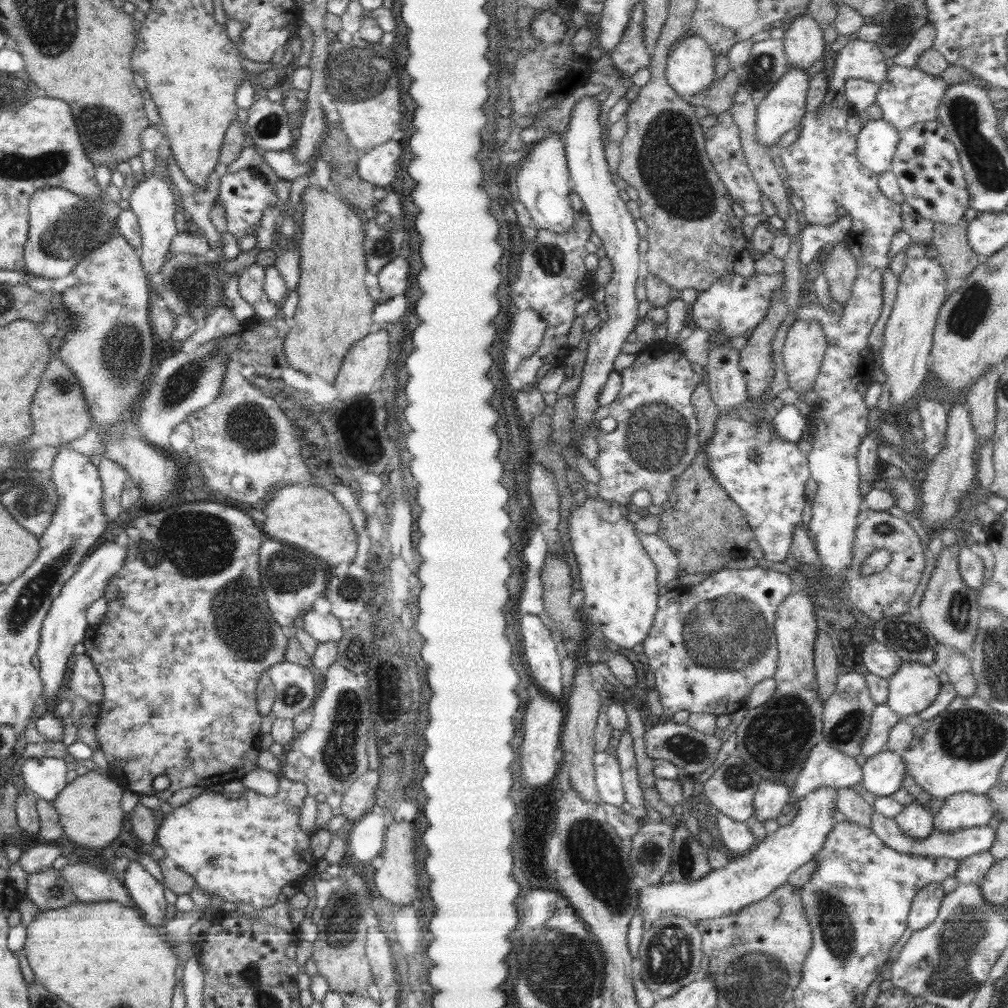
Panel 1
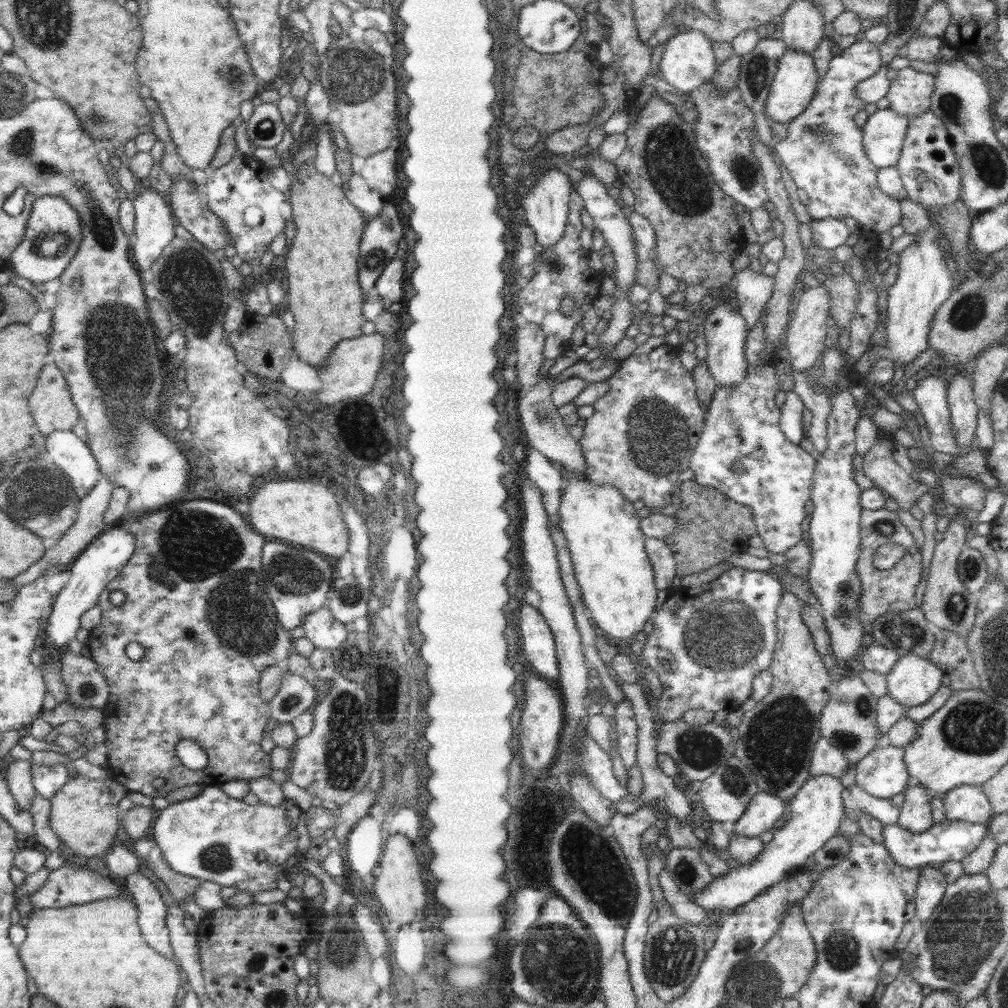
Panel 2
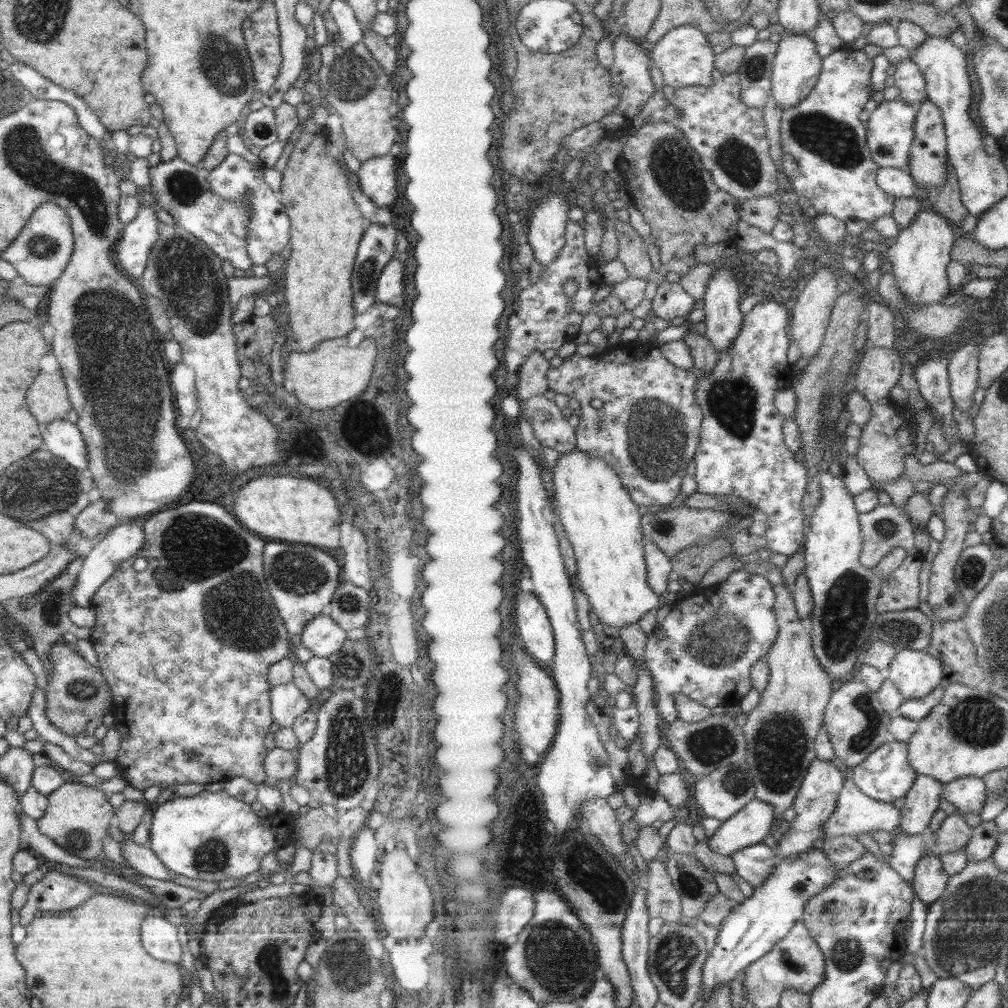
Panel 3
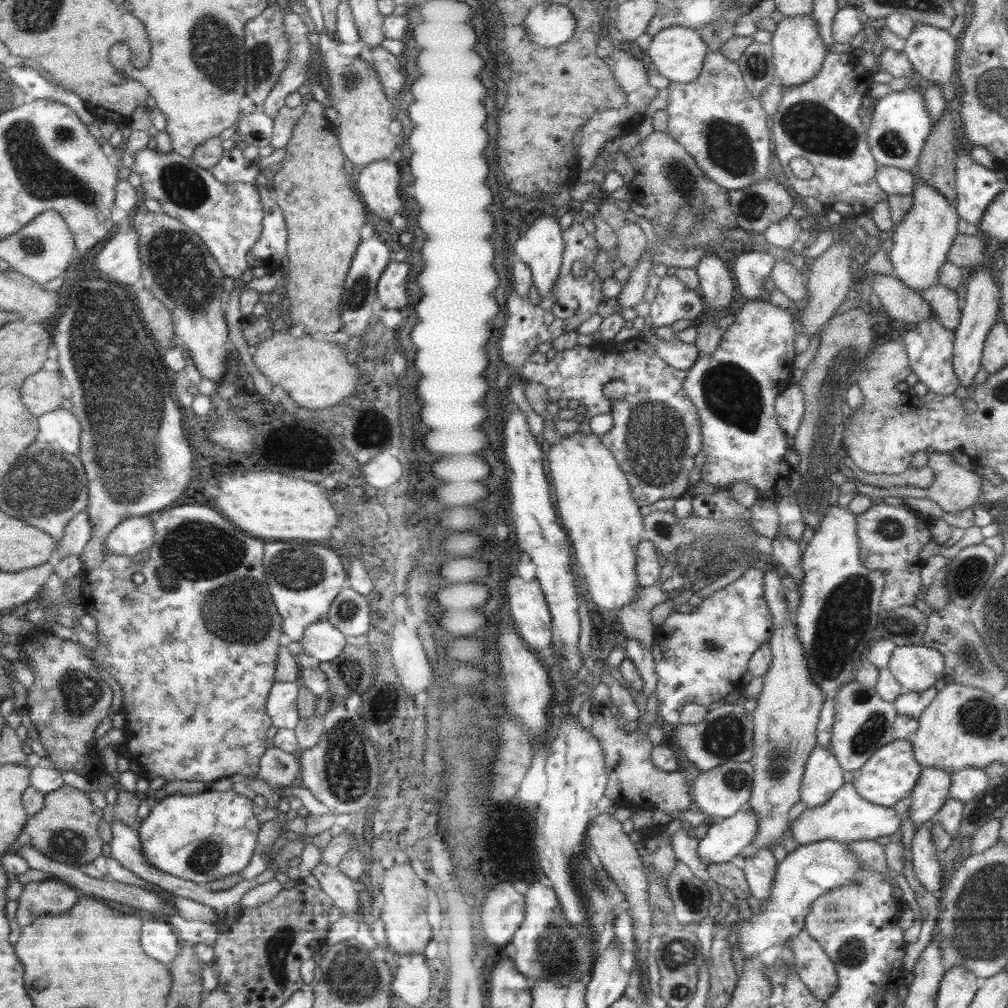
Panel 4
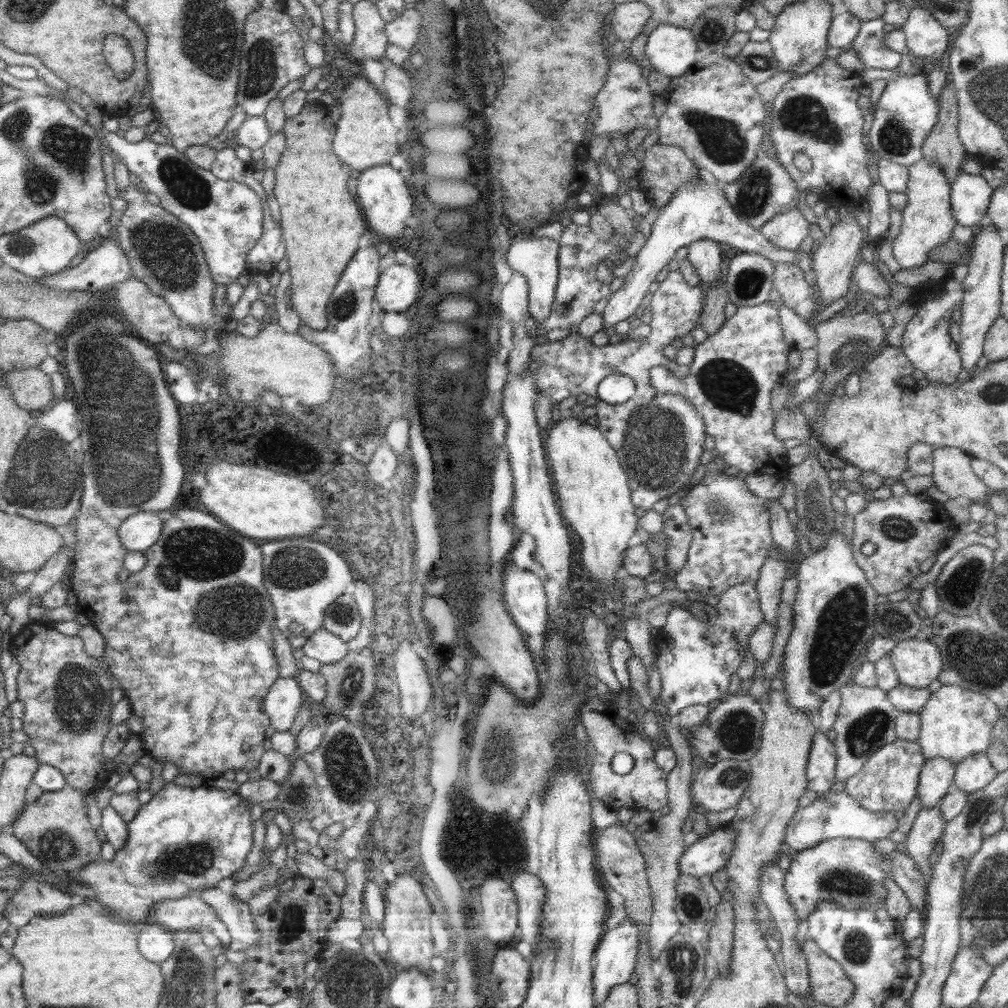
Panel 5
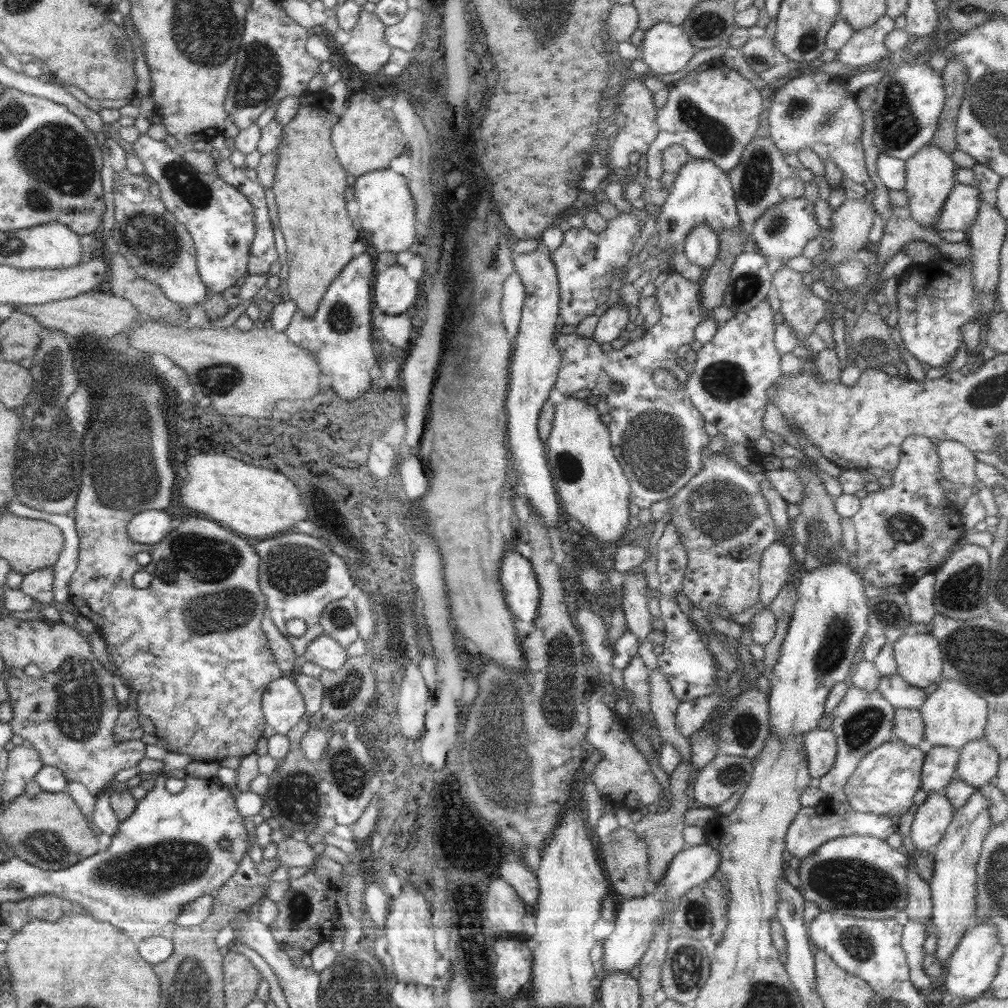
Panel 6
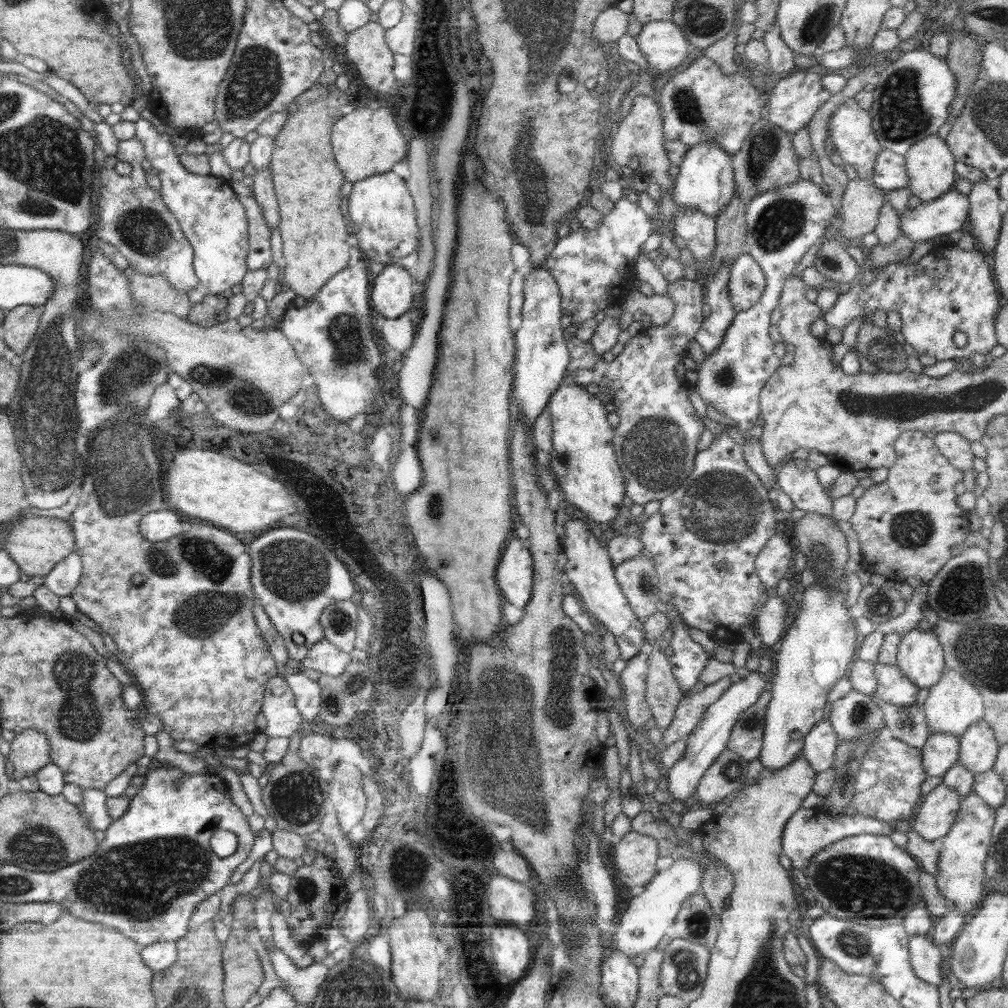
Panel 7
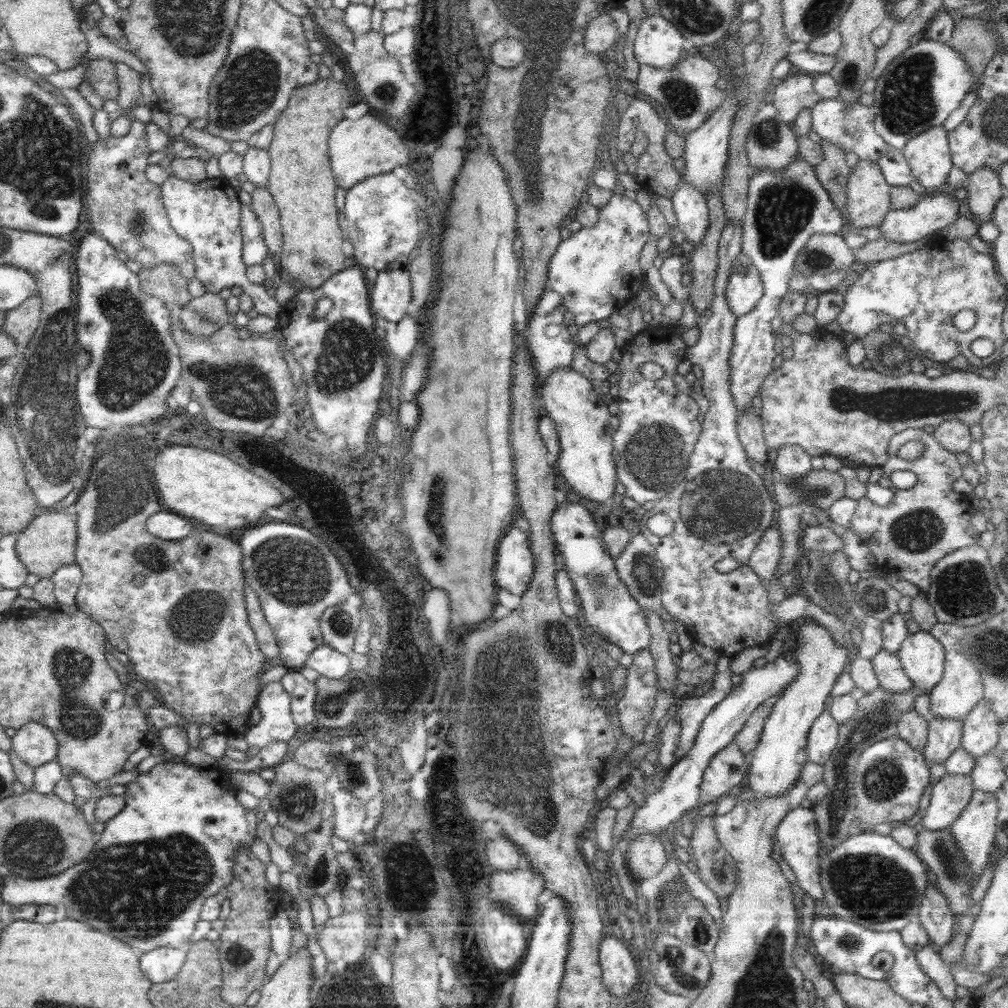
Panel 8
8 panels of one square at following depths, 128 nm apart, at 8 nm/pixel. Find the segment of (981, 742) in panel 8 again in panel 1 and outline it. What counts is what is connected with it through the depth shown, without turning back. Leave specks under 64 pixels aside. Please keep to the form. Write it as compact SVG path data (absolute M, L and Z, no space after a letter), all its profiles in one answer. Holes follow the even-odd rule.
M958 792L944 801L940 812L933 816L933 831L949 834L987 826L996 817L988 796Z

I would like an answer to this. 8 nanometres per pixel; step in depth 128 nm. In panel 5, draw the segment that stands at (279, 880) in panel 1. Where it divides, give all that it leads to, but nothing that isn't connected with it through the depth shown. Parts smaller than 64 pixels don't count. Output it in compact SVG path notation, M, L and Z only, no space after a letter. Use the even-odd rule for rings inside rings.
M166 782L164 787L156 794L153 794L152 800L148 804L140 806L140 810L136 814L136 817L127 824L129 831L128 843L122 848L122 851L116 851L116 856L112 860L94 860L86 866L82 866L80 871L66 872L66 874L53 874L61 879L61 882L49 884L53 888L69 892L70 894L77 893L77 891L70 890L71 884L75 886L87 886L89 891L92 891L94 895L92 897L86 897L82 895L85 900L93 901L95 904L101 906L103 909L108 910L109 914L112 914L116 920L130 920L130 922L148 922L148 918L152 915L152 905L154 903L170 898L177 899L185 897L186 895L192 895L192 893L204 890L206 887L216 887L217 883L225 878L232 878L236 872L238 872L245 864L249 863L249 853L251 852L253 844L253 824L250 816L251 810L245 802L245 798L242 797L236 790L222 790L215 787L204 787L202 785L198 787L189 787L175 784L175 782ZM63 878L69 878L71 880L70 885L66 885L63 882Z

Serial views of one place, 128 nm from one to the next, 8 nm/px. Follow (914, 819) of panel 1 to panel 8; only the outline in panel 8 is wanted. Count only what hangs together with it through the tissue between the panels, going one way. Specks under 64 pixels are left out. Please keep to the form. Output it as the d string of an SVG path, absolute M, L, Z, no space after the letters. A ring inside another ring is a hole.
M931 716L928 719L928 738L923 755L925 762L944 764L954 750L961 748L963 720Z

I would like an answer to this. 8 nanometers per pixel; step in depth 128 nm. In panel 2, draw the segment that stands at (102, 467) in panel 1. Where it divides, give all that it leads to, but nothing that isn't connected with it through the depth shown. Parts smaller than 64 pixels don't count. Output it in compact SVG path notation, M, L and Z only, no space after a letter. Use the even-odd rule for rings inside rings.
M102 475L96 487L90 490L90 492L80 500L76 522L55 542L52 548L46 550L44 556L42 556L36 564L32 564L28 570L24 570L22 574L14 576L11 580L6 580L5 584L18 588L20 585L32 583L32 581L34 581L46 567L50 567L50 565L60 563L60 567L71 566L78 556L80 556L80 553L84 552L88 544L104 530L104 526L106 526L106 523L104 523L104 514L106 510L108 510L108 504L110 504L110 498L112 498L112 490L114 488L115 484L111 482L111 479Z

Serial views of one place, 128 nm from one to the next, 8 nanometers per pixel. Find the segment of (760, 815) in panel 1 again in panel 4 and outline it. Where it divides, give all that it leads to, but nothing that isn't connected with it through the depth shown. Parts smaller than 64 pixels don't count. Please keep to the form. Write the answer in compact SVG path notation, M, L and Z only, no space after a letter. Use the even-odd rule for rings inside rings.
M746 806L737 814L711 825L706 836L699 840L698 855L702 863L709 866L737 861L756 839L758 823L758 816Z

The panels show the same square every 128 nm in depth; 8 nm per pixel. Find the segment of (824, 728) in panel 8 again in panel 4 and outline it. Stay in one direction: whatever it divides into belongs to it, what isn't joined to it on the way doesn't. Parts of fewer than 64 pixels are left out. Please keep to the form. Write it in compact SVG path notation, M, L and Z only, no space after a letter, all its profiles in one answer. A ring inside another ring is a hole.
M816 745L816 748L814 748L806 761L800 787L800 801L806 804L806 809L826 805L828 800L832 799L832 795L835 794L836 790L840 790L840 787L844 784L844 771L830 750L824 750L822 746Z

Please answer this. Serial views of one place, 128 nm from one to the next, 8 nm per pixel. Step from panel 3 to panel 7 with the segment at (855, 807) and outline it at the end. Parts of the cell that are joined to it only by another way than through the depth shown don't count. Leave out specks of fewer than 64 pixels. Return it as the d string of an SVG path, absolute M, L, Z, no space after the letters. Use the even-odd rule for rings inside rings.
M801 807L791 817L791 820L786 823L781 841L783 845L782 851L792 861L794 869L803 871L809 866L810 859L820 852L820 850L838 840L843 840L848 836L857 836L858 834L874 834L890 837L893 831L895 831L895 828L893 828L891 822L882 822L874 818L867 818L853 811L837 818L837 816L831 816L831 814L824 812L822 807Z

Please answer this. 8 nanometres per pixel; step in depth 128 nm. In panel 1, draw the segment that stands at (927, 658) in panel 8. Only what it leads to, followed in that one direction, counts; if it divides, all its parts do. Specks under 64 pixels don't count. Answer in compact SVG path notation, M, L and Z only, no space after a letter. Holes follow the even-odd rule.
M902 662L894 676L887 679L889 695L887 704L900 717L915 721L918 712L926 710L941 689L938 671L934 666L918 662Z

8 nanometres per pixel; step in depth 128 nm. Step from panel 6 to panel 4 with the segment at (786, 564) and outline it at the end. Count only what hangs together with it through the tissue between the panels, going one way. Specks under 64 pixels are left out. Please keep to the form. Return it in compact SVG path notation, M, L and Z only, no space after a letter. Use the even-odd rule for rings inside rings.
M776 566L773 570L766 570L763 571L763 581L764 581L764 599L766 599L766 603L768 604L768 607L770 608L770 613L772 616L772 636L770 636L770 650L772 652L772 660L770 663L770 668L766 671L766 674L763 676L763 688L761 691L761 694L758 700L756 701L756 708L750 712L752 716L752 722L754 722L754 732L752 735L753 743L752 743L752 752L753 755L750 757L750 764L753 766L753 781L752 781L752 790L751 790L751 796L750 801L748 802L748 807L750 807L750 810L755 812L755 814L758 816L759 823L758 823L758 833L756 836L756 839L749 845L749 849L747 849L747 853L751 853L755 850L762 849L762 848L772 848L775 846L780 839L784 837L783 833L788 829L788 813L791 809L791 807L800 801L800 787L802 784L802 779L804 776L806 761L808 760L808 757L810 754L812 754L812 751L814 748L816 748L817 745L817 724L819 721L819 714L820 710L822 710L822 706L824 702L826 701L827 695L824 694L824 691L812 681L812 671L810 671L810 667L808 667L808 659L806 659L806 655L804 655L804 647L802 647L802 641L798 639L798 635L796 635L796 624L794 623L794 615L788 612L788 604L786 601L786 596L784 595L784 586L780 583L782 578L778 575L776 572Z

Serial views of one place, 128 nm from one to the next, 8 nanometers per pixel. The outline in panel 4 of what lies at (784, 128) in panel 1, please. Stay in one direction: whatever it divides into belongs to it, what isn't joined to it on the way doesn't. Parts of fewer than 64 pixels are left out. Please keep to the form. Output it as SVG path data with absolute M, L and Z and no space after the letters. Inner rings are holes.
M812 14L792 16L792 18L784 16L782 21L777 24L777 29L773 32L770 43L777 82L785 88L794 88L794 86L800 86L800 84L806 84L812 80L822 68L824 57L828 53L826 46L824 46L824 40L818 34L818 28L816 28Z

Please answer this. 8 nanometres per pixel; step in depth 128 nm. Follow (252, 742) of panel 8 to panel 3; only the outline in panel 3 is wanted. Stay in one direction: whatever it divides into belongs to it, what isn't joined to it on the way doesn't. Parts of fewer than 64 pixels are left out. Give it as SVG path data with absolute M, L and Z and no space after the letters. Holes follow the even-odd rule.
M290 681L269 690L273 722L280 727L291 727L296 717L308 711L310 699Z

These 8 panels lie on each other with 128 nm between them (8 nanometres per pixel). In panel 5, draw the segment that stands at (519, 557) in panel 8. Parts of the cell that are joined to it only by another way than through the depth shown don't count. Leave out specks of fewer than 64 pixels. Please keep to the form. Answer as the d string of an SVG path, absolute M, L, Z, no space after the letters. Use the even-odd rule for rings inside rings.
M508 564L504 570L504 602L522 633L528 637L546 635L550 620L548 598L535 573Z

